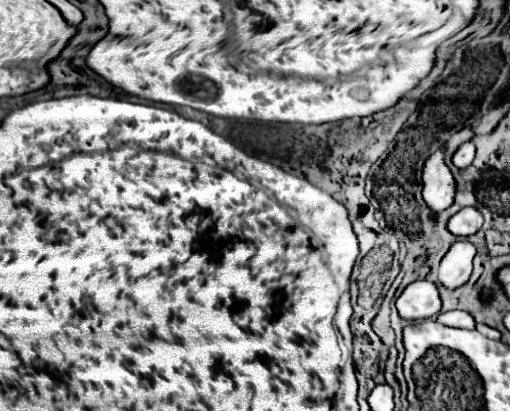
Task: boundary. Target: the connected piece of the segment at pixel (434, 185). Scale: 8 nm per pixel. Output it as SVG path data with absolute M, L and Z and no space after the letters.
M442 148L430 156L424 164L424 202L430 208L432 216L436 216L438 212L446 210L452 206L454 202L454 190L456 190L456 182L452 178L450 168L444 164L444 154Z

